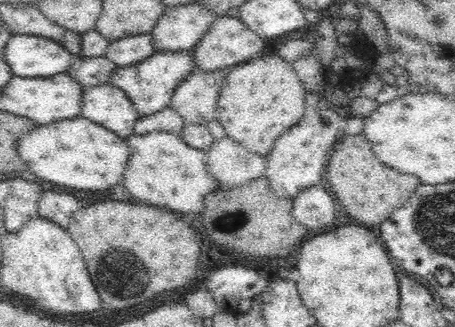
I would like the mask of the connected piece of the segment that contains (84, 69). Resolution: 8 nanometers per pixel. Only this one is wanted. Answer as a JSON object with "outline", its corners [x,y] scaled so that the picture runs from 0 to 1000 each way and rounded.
{"outline":[[[220,174],[165,177],[141,214],[160,245],[176,251],[182,266],[235,257],[246,220],[257,208],[244,180]]]}

